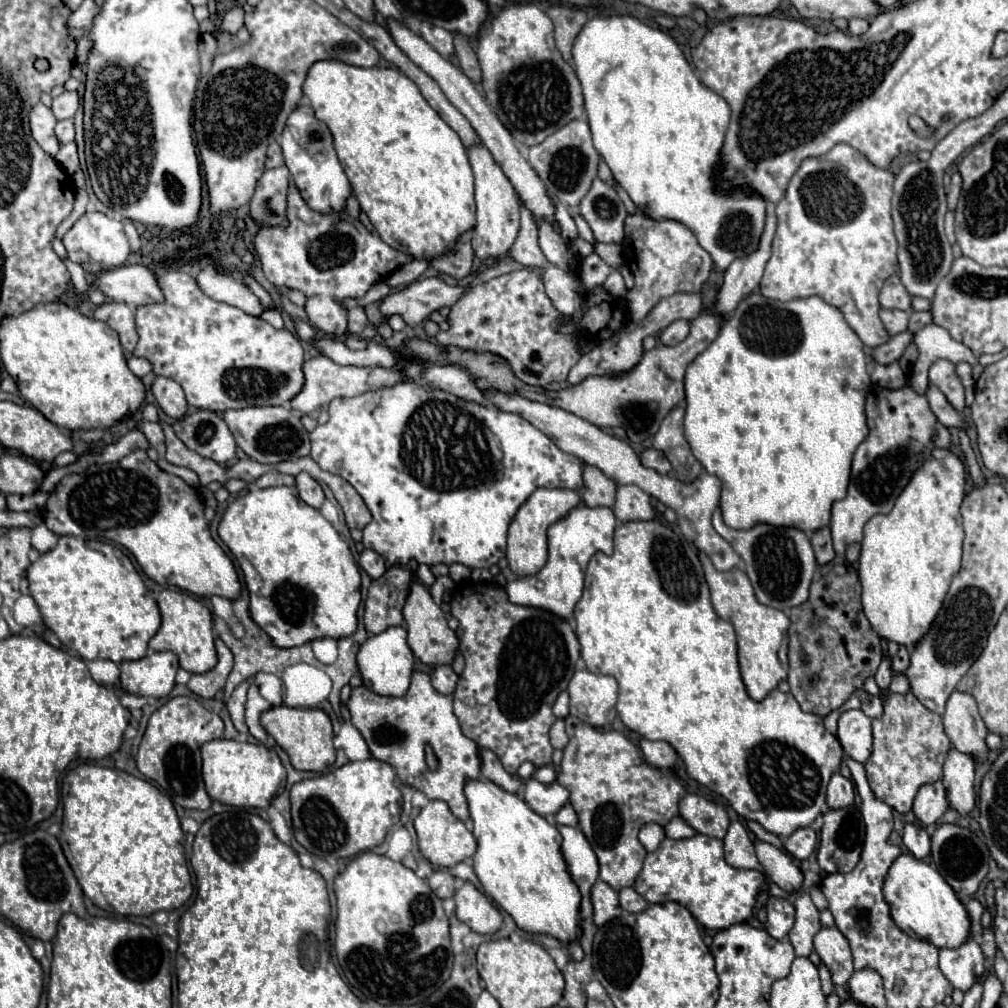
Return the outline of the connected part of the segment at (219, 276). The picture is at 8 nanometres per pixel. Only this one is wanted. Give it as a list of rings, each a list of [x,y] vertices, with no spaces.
[[[213,265],[205,267],[199,275],[197,275],[197,283],[199,287],[213,299],[223,301],[227,305],[239,307],[249,315],[259,317],[263,313],[263,307],[259,305],[259,299],[239,281],[235,281],[231,275],[215,269]]]

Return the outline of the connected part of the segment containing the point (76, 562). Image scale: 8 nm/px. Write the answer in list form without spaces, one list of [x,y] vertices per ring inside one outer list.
[[[61,537],[55,549],[43,553],[27,569],[29,591],[35,599],[45,625],[65,643],[69,649],[79,653],[83,659],[109,659],[121,663],[127,659],[141,659],[147,653],[147,643],[161,625],[159,607],[145,587],[141,575],[133,567],[131,559],[117,547],[101,541],[85,541],[81,537]]]

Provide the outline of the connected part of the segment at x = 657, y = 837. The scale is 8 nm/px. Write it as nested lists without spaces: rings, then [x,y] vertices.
[[[647,823],[639,831],[639,841],[647,851],[655,851],[663,839],[665,839],[665,831],[657,823]]]

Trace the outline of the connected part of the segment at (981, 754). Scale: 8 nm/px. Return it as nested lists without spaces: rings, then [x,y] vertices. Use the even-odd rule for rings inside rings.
[[[953,691],[947,701],[943,723],[945,723],[945,735],[951,739],[951,745],[957,751],[975,755],[977,763],[983,763],[987,759],[989,753],[985,743],[987,727],[971,695]]]

